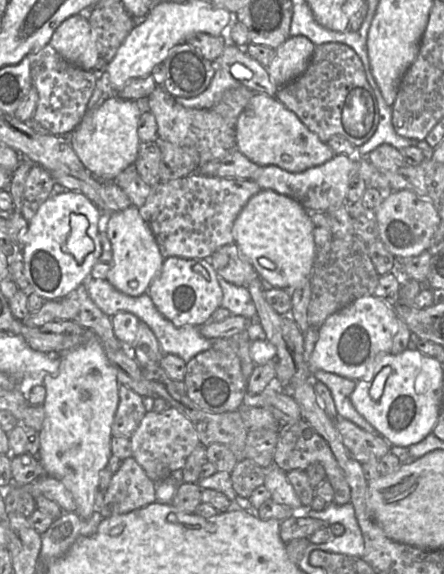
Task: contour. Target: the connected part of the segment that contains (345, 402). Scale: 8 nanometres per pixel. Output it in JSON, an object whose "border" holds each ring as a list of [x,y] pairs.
{"border":[[[323,370],[315,371],[313,373],[313,379],[314,381],[317,380],[324,383],[329,388],[336,411],[340,417],[353,422],[372,435],[380,435],[379,432],[357,412],[351,402],[350,397],[356,387],[357,381]]]}

